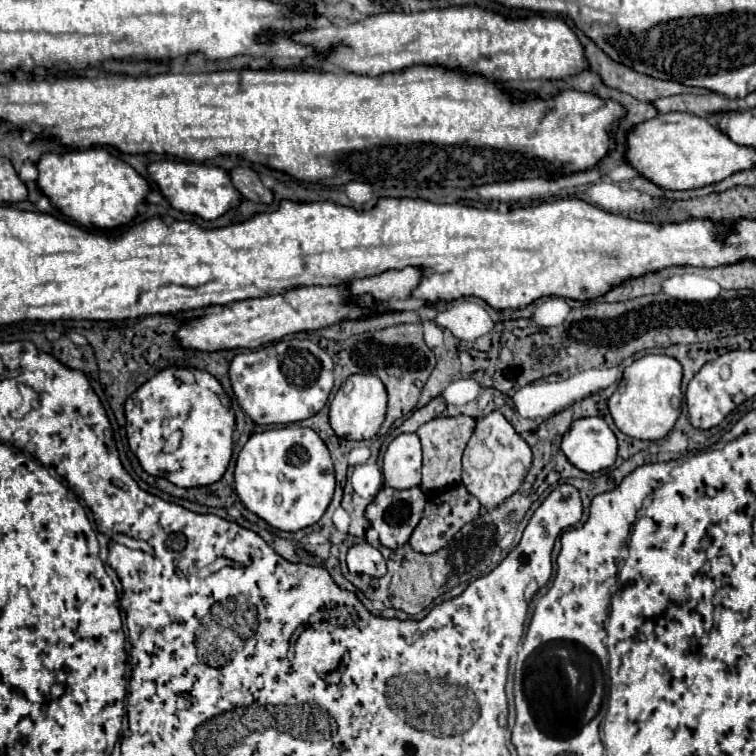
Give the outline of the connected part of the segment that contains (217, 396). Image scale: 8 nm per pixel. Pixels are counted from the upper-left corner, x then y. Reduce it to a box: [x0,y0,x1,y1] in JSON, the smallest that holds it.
[126,367,234,487]

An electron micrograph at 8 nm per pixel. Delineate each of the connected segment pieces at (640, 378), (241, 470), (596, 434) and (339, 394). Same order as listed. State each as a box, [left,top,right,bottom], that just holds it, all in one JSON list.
[[608,355,682,441],[234,427,334,531],[562,417,616,473],[330,375,386,441]]

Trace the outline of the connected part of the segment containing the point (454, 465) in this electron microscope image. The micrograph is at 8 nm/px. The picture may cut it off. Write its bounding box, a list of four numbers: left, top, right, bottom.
[416,415,476,495]

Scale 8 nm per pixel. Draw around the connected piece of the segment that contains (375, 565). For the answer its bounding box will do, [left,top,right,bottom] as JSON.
[346,543,386,577]

